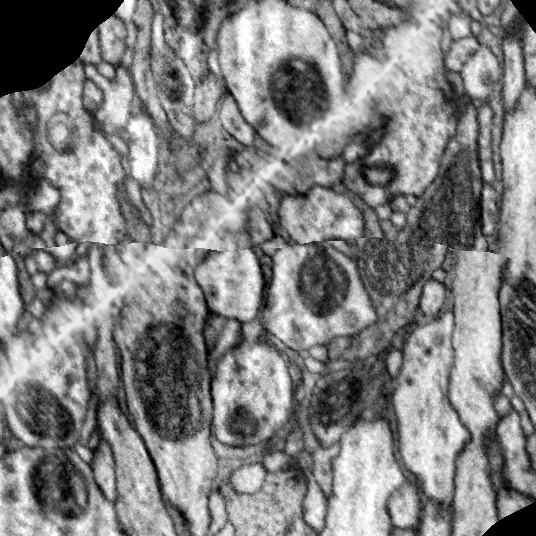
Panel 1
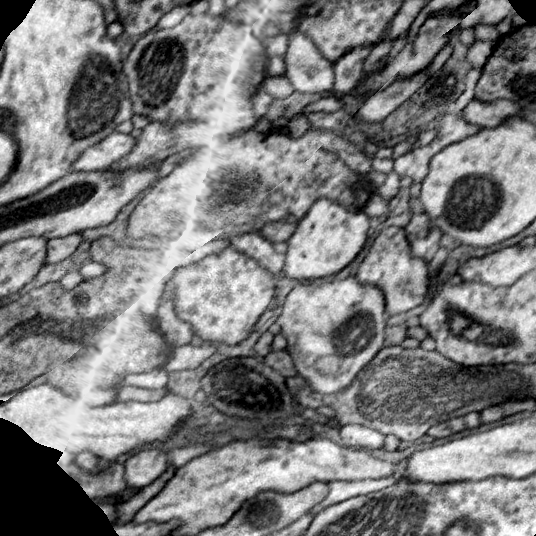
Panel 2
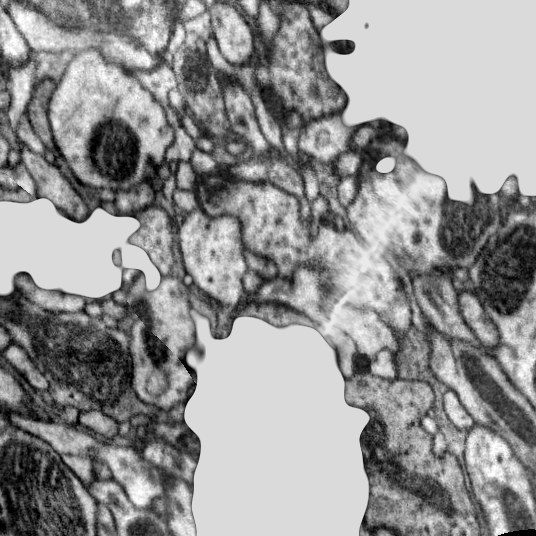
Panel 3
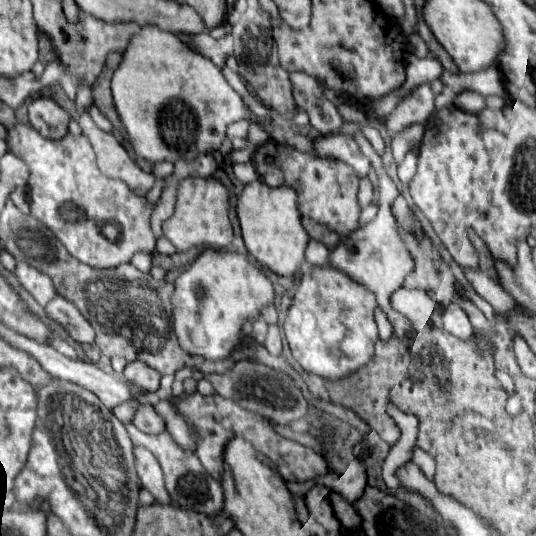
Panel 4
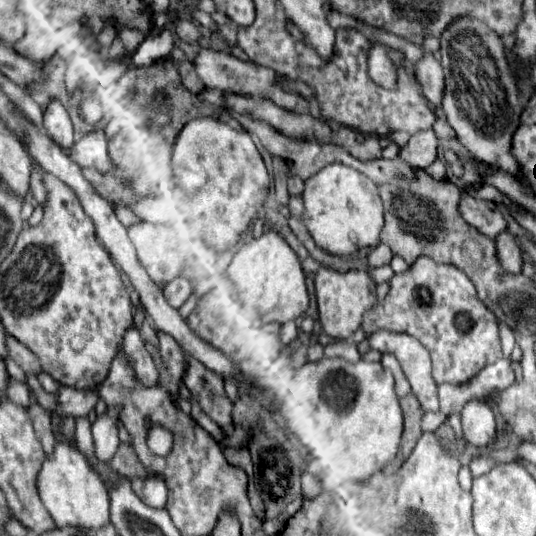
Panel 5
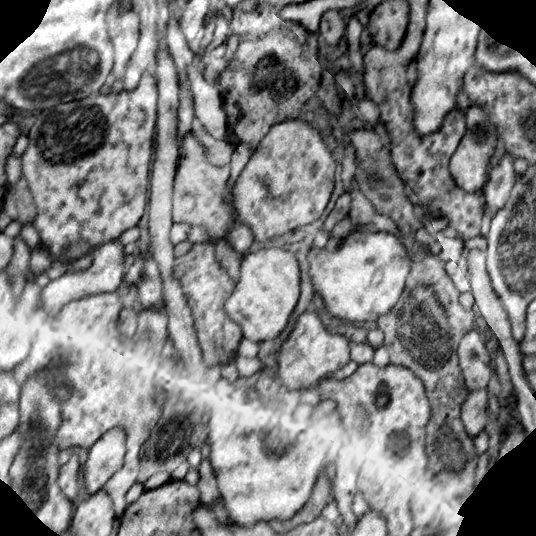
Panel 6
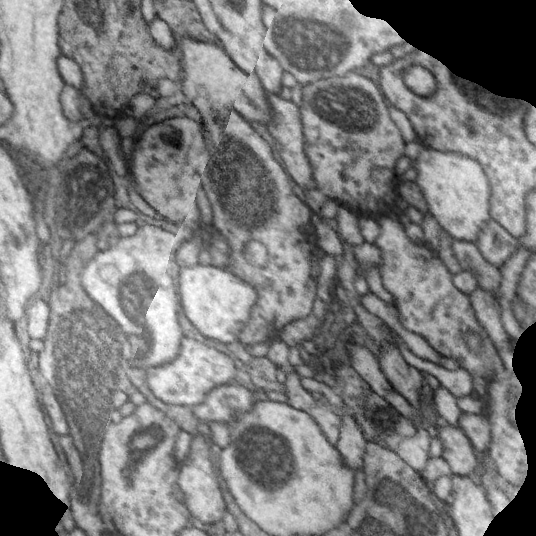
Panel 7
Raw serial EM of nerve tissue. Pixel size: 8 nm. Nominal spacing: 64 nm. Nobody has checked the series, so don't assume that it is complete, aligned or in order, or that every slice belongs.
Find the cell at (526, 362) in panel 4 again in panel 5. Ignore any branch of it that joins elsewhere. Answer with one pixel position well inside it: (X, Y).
(58, 124)

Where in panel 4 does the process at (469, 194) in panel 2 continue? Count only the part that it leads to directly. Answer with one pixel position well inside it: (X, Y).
(175, 105)

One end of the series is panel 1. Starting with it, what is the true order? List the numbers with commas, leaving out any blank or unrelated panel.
1, 7, 2, 3, 4, 6, 5

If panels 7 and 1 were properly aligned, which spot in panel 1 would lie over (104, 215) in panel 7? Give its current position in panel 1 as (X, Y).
(335, 373)

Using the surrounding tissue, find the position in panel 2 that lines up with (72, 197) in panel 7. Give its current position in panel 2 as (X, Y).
(242, 394)

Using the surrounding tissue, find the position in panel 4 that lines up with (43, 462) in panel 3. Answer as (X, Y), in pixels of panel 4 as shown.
(90, 412)

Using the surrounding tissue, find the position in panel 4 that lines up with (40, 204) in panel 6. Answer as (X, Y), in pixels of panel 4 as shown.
(493, 140)

